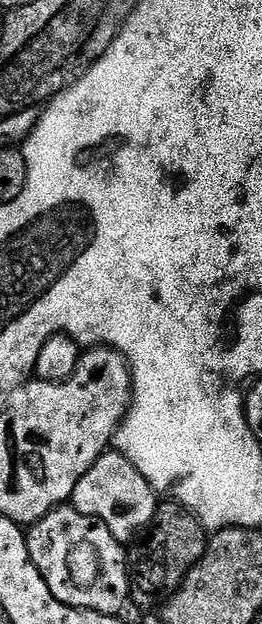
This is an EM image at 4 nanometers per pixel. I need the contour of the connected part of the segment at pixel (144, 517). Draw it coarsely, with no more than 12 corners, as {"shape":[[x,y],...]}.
{"shape":[[108,452],[69,502],[127,544],[146,531],[157,492]]}

